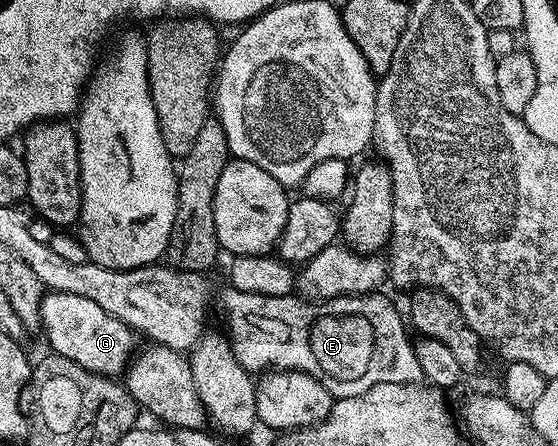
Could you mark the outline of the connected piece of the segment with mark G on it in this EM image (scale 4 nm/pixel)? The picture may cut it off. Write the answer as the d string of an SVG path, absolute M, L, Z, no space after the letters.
M45 292L40 305L40 323L51 352L86 367L86 371L101 373L104 377L115 378L123 374L138 349L137 334L129 325L122 323L122 319L114 319L114 315L108 311L102 311L98 303L81 299L79 295Z

